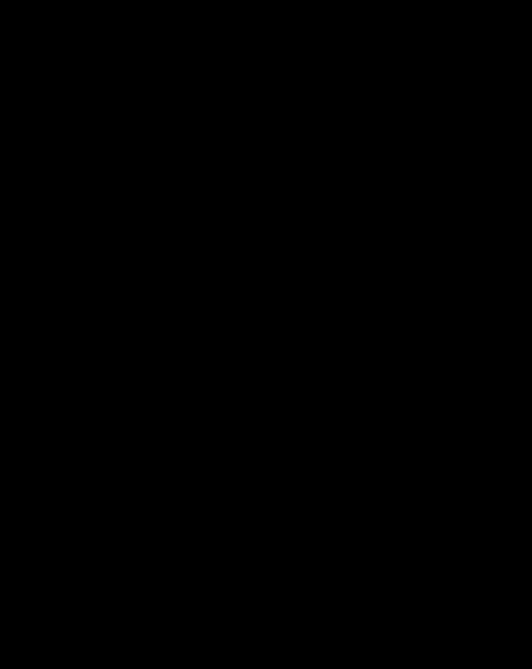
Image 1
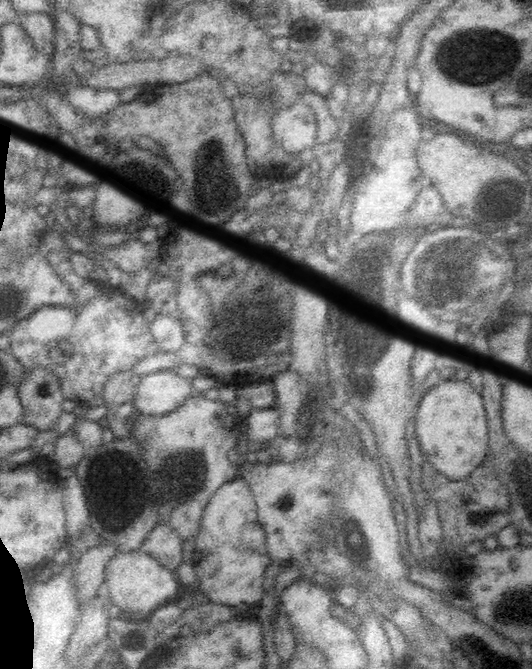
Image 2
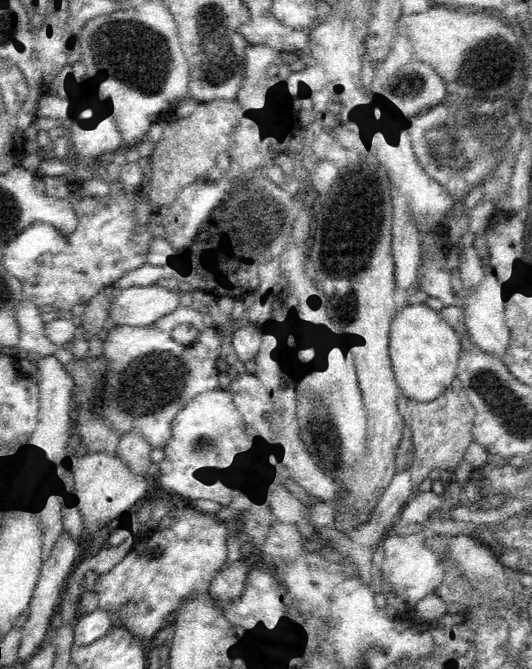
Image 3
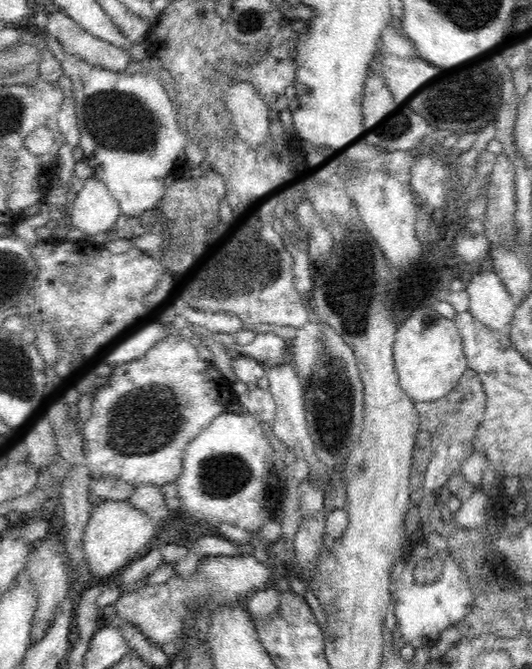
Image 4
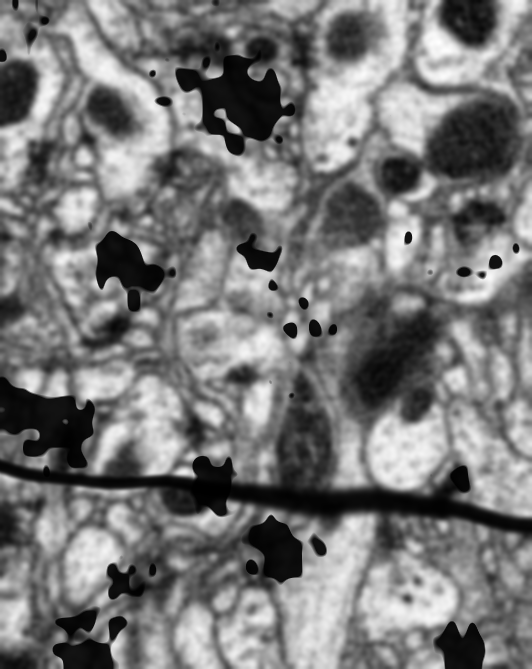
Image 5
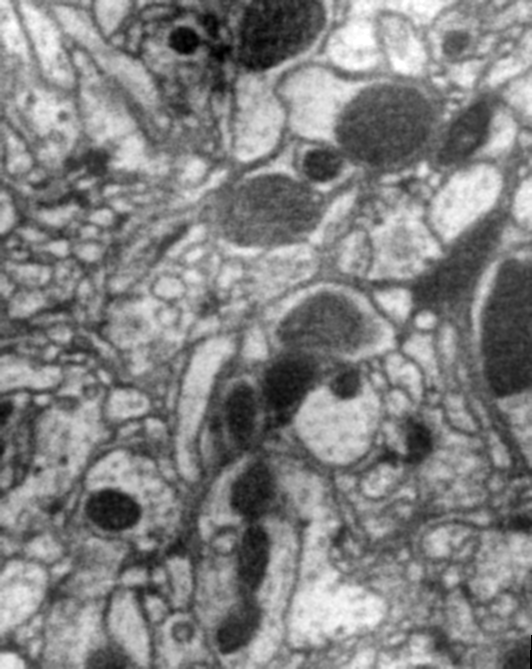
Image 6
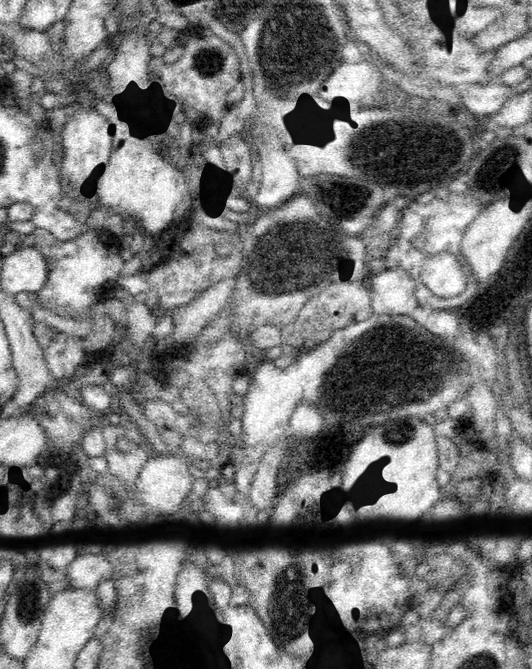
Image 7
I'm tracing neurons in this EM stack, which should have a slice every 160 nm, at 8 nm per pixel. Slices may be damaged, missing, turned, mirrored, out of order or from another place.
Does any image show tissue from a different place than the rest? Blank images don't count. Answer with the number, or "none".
none

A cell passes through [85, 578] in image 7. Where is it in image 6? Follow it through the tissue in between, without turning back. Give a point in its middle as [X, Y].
[45, 547]

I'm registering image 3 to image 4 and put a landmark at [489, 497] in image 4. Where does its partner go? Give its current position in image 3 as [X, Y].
[479, 482]

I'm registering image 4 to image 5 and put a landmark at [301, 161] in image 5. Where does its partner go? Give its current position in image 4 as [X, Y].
[301, 133]

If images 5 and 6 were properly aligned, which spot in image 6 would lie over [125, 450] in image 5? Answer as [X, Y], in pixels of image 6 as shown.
[56, 440]

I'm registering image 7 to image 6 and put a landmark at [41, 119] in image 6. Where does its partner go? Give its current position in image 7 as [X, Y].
[70, 176]

